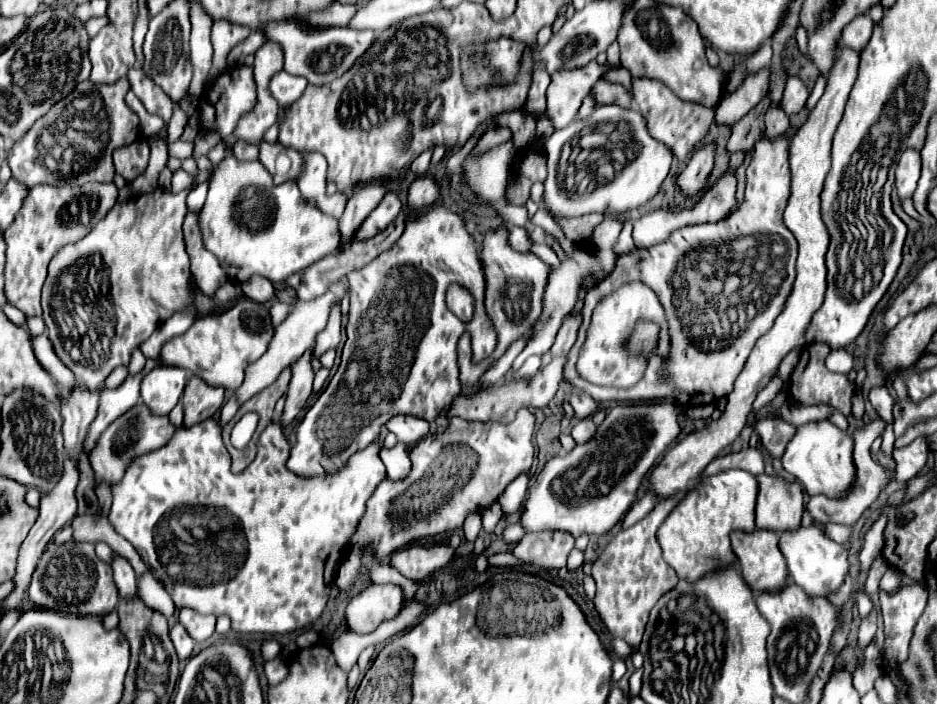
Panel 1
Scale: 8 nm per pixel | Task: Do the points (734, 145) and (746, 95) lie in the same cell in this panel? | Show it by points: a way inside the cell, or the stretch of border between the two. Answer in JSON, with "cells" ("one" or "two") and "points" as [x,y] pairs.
{"cells":"two","points":[[731,128],[754,110],[761,102],[761,99],[768,94]]}

